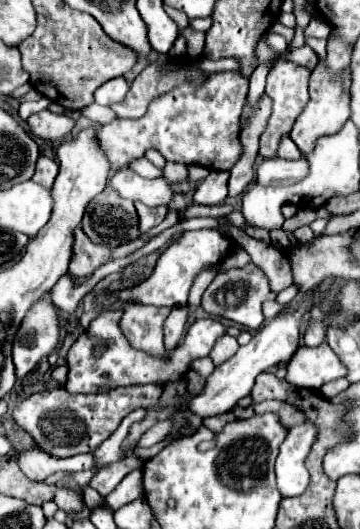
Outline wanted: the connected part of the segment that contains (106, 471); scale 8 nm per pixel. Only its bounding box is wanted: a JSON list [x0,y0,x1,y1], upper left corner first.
[89,455,141,495]

